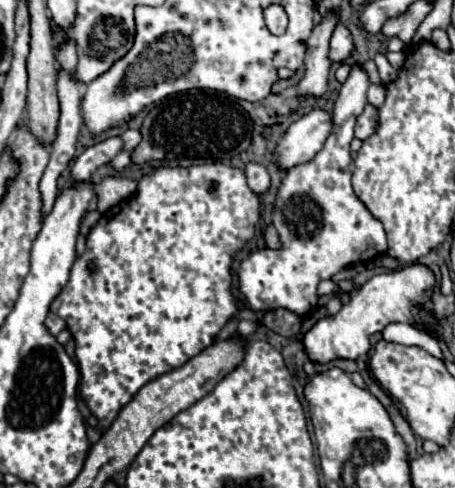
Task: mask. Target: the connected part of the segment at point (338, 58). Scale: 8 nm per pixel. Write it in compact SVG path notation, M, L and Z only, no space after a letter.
M336 23L330 39L330 59L334 63L342 63L346 57L352 55L352 51L354 51L354 43L350 31L342 23Z

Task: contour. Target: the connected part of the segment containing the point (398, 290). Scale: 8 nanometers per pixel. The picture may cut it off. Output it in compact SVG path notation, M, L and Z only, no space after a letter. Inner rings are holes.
M424 265L404 267L394 273L374 275L336 315L322 317L310 331L304 333L304 353L314 363L330 363L334 359L352 359L370 351L370 335L382 331L390 323L412 323L416 319L432 319L430 295L434 289L434 275Z

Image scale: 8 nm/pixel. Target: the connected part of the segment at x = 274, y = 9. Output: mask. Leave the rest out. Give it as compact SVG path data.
M270 5L270 7L264 11L264 19L266 19L268 29L270 29L274 35L282 35L282 33L286 31L288 19L286 19L284 7L280 7L280 5Z

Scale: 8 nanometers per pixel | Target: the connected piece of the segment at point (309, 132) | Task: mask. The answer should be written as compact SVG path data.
M312 109L294 121L274 149L274 157L282 169L310 161L324 145L332 131L332 115L324 109Z

